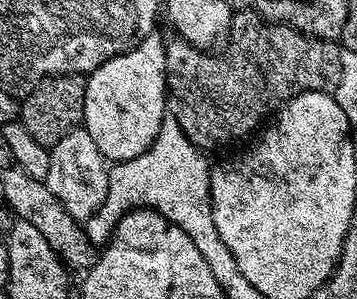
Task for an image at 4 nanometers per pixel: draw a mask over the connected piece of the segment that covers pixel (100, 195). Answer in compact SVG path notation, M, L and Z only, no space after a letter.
M81 126L66 134L58 143L51 145L48 157L50 170L44 184L58 198L58 202L78 222L83 222L96 213L98 206L106 202L108 189L108 170L104 156L90 138L85 127Z

